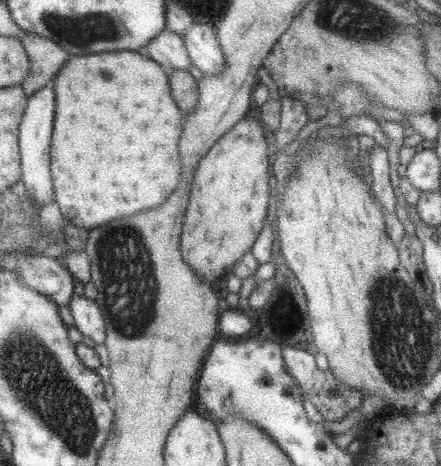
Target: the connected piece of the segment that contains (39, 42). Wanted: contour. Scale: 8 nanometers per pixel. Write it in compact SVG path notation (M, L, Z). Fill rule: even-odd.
M22 31L19 38L29 60L29 71L20 86L29 97L52 81L57 70L68 60L69 53L50 39L31 32Z

